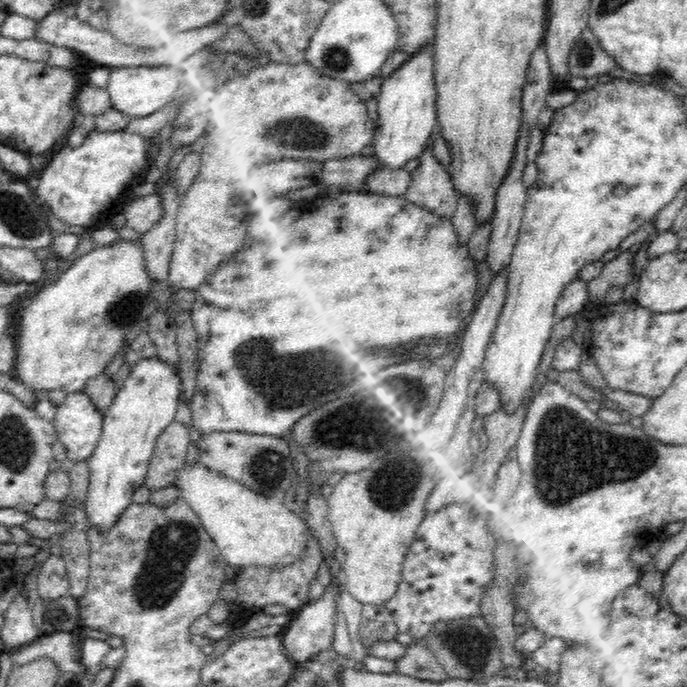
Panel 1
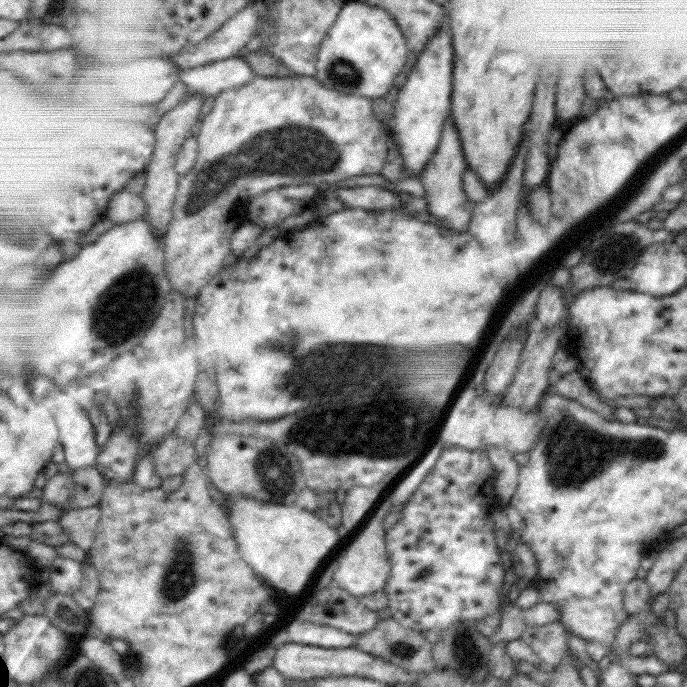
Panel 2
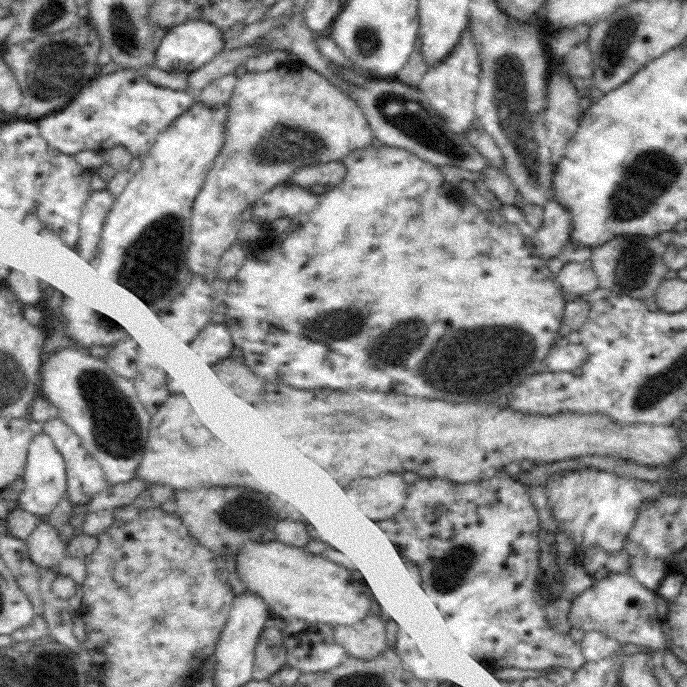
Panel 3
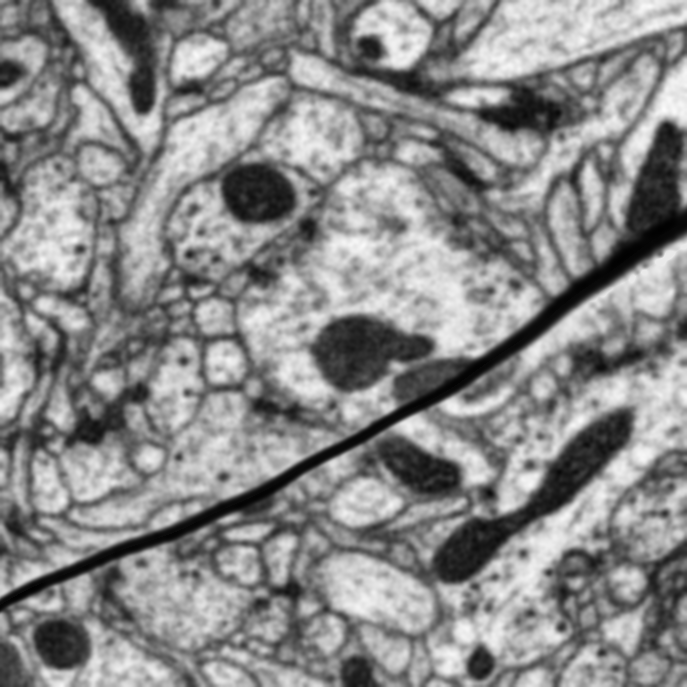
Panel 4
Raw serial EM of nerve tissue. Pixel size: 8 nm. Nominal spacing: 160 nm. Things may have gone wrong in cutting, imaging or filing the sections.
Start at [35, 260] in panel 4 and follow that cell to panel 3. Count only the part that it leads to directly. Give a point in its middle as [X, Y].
[60, 206]

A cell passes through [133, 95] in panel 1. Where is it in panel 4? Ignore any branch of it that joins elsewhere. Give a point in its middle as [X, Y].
[199, 55]

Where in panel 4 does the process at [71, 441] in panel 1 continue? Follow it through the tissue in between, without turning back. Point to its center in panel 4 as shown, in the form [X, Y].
[48, 496]

